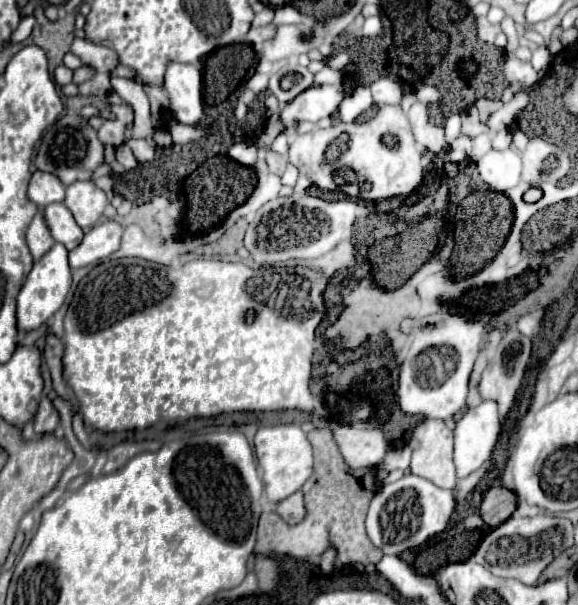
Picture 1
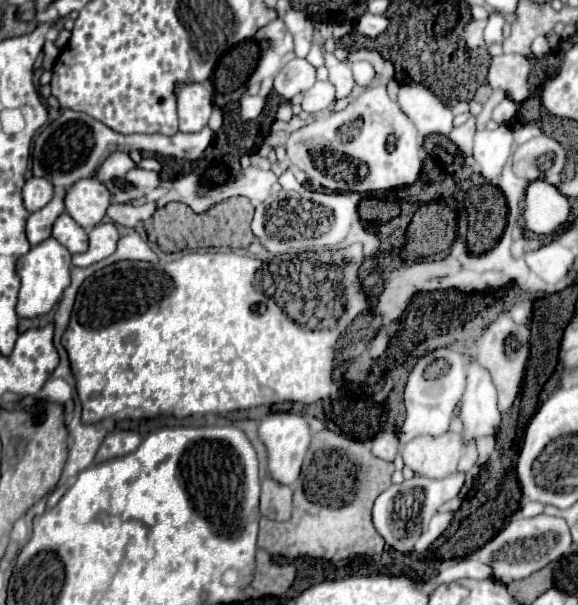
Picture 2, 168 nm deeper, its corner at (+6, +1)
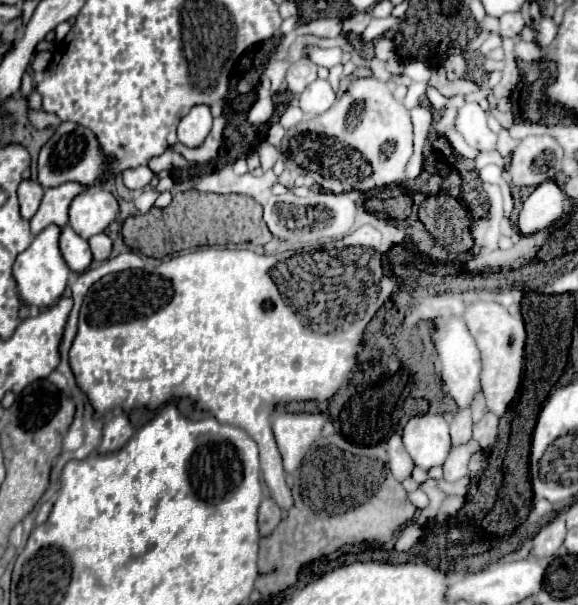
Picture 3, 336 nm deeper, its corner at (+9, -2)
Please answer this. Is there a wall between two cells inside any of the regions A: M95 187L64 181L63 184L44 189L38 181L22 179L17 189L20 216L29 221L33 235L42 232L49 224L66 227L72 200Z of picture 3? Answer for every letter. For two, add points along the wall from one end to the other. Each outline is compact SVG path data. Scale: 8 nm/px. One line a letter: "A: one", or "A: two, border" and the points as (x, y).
A: two, border (45, 189), (36, 211), (29, 220)

